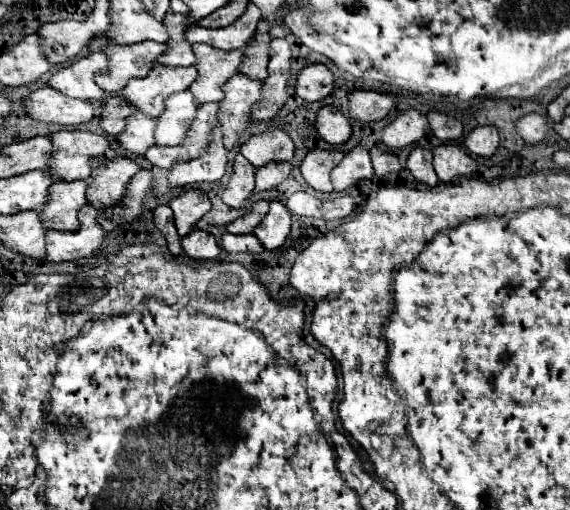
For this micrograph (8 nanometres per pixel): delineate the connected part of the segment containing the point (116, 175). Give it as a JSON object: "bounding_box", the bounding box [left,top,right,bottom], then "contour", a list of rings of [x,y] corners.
{"bounding_box":[87,152,141,208],"contour":[[[107,152],[107,162],[103,166],[95,166],[91,174],[91,184],[87,190],[87,200],[95,208],[117,206],[121,198],[125,198],[125,190],[129,180],[141,170],[141,166],[121,154]]]}

